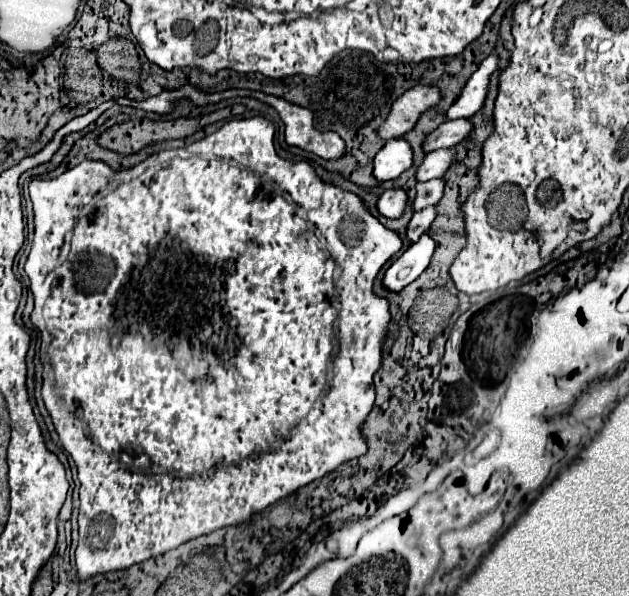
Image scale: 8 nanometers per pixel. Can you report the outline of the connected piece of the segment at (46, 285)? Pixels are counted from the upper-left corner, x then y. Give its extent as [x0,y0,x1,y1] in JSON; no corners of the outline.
[24,117,402,579]

